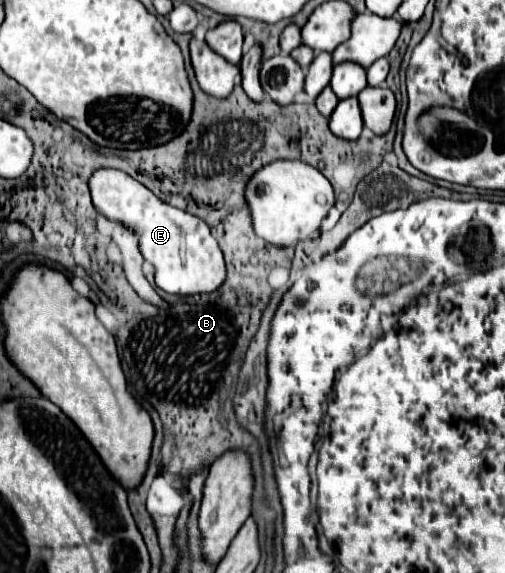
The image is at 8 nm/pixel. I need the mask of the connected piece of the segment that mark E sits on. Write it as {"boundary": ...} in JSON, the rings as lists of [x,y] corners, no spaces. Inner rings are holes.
{"boundary":[[[100,168],[90,180],[94,208],[108,220],[120,220],[140,236],[140,252],[156,266],[156,286],[168,294],[210,294],[226,280],[226,262],[210,228],[196,216],[162,204],[146,186],[122,170]]]}

